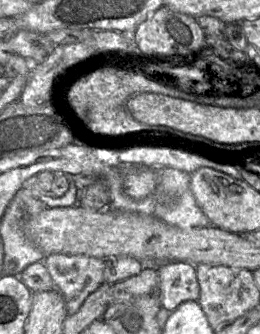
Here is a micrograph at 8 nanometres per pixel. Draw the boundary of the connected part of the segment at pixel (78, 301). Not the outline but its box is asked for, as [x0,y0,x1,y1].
[43,253,104,315]

